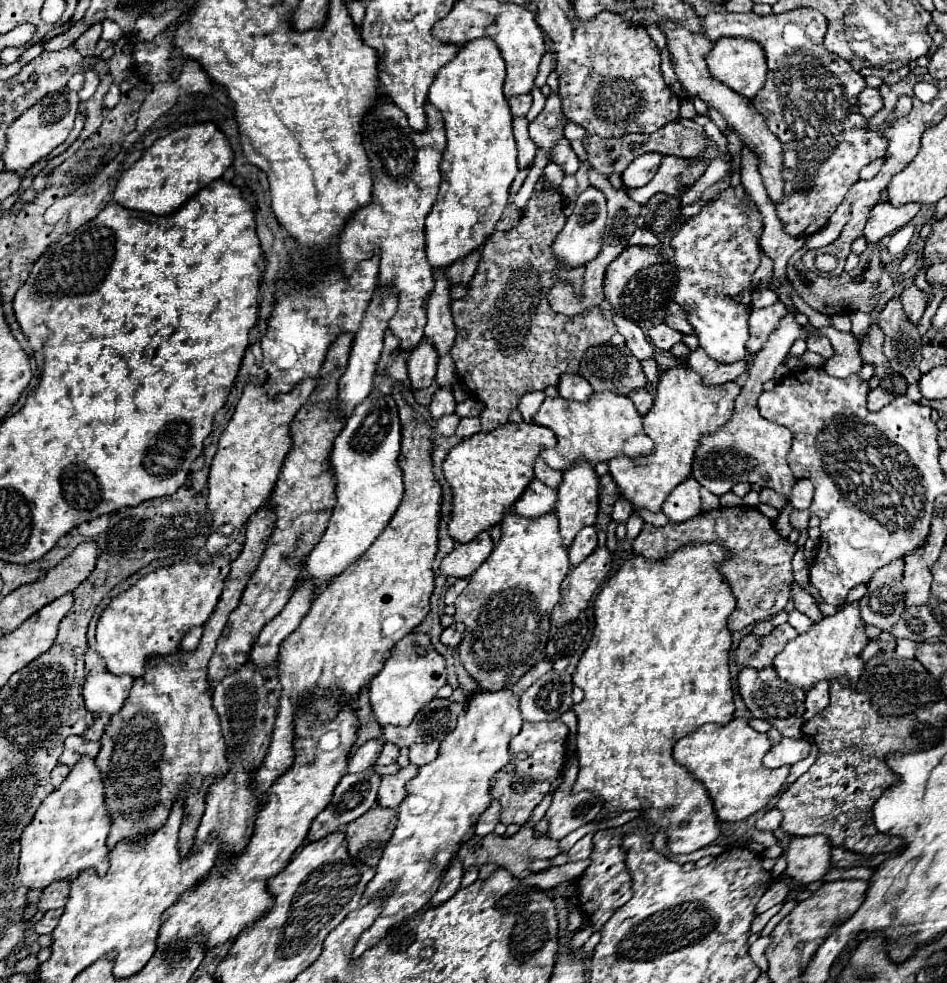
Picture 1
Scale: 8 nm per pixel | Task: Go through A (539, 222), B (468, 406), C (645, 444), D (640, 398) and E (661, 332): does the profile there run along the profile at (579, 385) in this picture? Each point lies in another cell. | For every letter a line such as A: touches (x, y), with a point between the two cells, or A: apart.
A: touches (564, 374)
B: apart
C: touches (575, 400)
D: apart
E: apart

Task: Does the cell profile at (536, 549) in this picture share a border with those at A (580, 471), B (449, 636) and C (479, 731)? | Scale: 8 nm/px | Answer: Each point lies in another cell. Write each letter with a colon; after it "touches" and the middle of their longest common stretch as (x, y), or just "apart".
A: touches (558, 529)
B: touches (464, 633)
C: touches (496, 690)

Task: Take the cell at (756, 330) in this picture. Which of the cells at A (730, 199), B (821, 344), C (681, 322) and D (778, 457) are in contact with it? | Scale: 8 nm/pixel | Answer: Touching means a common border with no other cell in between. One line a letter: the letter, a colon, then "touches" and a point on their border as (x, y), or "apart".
A: touches (749, 333)
B: apart
C: apart
D: touches (770, 333)

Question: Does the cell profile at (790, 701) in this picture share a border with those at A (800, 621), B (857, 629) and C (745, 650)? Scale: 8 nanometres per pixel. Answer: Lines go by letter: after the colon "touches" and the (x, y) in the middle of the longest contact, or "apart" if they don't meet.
A: apart
B: touches (785, 680)
C: touches (756, 667)

